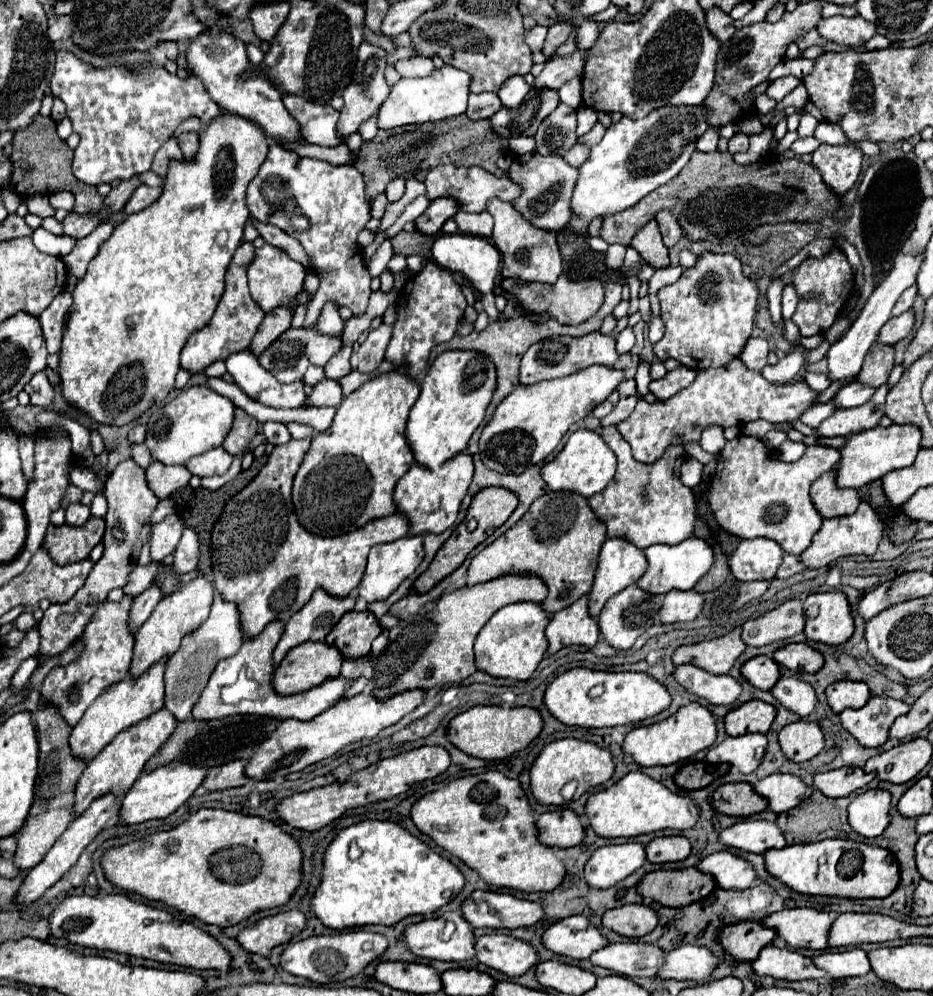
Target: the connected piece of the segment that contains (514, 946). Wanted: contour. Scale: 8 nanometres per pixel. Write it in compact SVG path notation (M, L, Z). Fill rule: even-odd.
M483 935L477 939L477 961L505 973L507 977L517 977L527 973L539 963L539 955L531 943L513 939L511 935Z

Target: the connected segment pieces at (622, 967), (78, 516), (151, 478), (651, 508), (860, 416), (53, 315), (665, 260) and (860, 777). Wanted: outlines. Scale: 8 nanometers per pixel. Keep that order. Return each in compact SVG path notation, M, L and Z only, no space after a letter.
M613 943L609 947L599 949L595 955L591 955L591 963L611 969L617 975L625 975L625 977L657 977L657 971L663 967L665 963L665 951L659 949L657 945L651 943Z
M71 503L67 507L67 523L81 527L89 519L89 507L83 503Z
M153 461L147 469L147 483L159 499L167 499L173 491L185 487L189 479L191 473L183 465L163 465L159 461Z
M615 425L601 429L601 437L619 459L613 481L601 493L589 497L593 513L607 527L607 535L627 539L641 549L655 543L675 545L683 539L689 539L695 527L695 497L691 489L685 487L679 479L679 467L685 461L685 451L675 445L669 447L659 461L643 465L633 459L629 443L621 437Z
M883 385L875 389L873 397L865 405L857 409L837 409L831 417L827 417L821 423L817 433L825 437L849 437L865 429L877 427L881 417L885 415L885 397L887 397L887 387Z
M61 293L53 303L39 315L39 323L43 329L43 337L47 343L49 353L59 353L61 345L61 335L65 327L65 317L71 307L71 293Z
M651 221L643 229L639 229L637 235L633 237L633 241L629 243L629 247L637 249L641 253L641 257L647 263L651 263L655 269L669 265L669 249L663 245L661 233L659 233L659 227L655 221Z
M841 767L827 773L817 773L813 787L825 797L847 797L853 791L869 785L875 779L873 773L865 773L861 767Z

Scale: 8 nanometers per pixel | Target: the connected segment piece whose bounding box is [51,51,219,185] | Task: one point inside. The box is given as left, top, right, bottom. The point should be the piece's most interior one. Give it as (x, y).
(122, 118)

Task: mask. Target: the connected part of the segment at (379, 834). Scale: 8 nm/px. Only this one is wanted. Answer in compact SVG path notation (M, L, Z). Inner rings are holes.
M361 821L339 831L323 863L323 879L311 907L331 929L395 925L411 915L431 915L465 887L465 875L449 859L393 821Z

